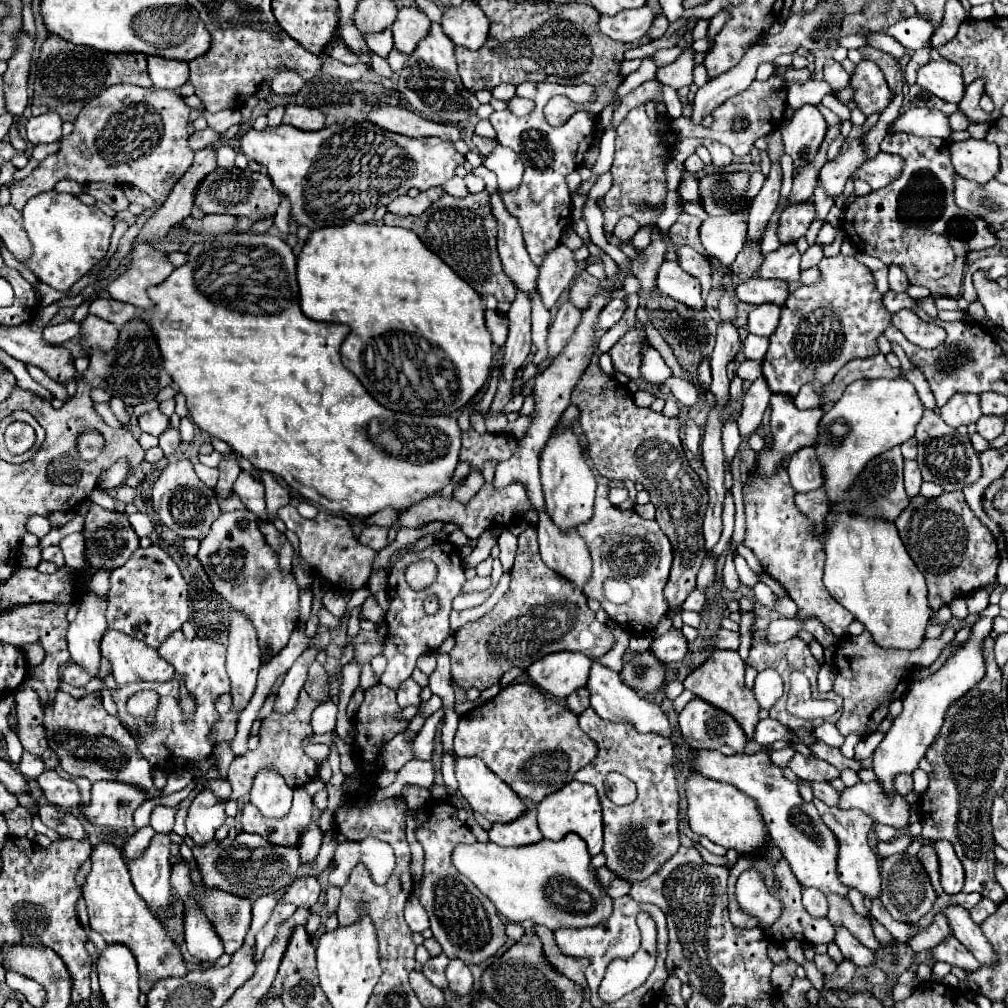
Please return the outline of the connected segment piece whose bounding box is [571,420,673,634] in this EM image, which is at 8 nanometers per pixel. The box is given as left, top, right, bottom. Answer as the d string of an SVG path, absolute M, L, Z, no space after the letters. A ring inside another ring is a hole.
M579 420L571 424L571 430L579 438L583 458L587 460L587 466L591 468L595 480L599 482L593 520L587 524L581 524L577 530L581 534L581 538L585 540L587 548L591 552L591 558L593 558L593 574L583 592L587 598L597 598L601 602L603 610L609 614L609 618L615 624L619 624L623 630L627 630L629 634L639 632L639 630L641 630L641 634L649 634L657 628L661 618L669 612L669 604L665 602L663 588L669 578L673 548L655 520L645 520L637 512L621 510L609 502L611 480L597 474L597 468L593 466L593 462L589 462L589 446L585 442L585 432L581 430ZM607 578L623 578L625 582L629 582L629 586L633 588L633 596L627 604L613 604L605 598L603 584Z

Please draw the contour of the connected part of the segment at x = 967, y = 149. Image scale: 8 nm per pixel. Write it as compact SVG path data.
M969 138L965 142L953 142L949 150L955 172L973 182L985 184L999 170L999 150L987 140Z

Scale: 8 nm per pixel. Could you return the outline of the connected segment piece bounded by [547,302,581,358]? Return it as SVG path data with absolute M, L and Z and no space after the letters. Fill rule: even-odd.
M571 302L561 304L561 308L557 310L555 320L549 328L549 336L547 336L549 356L547 358L555 358L563 350L563 346L573 336L573 330L577 330L579 320L581 320L581 310L579 308L575 308Z

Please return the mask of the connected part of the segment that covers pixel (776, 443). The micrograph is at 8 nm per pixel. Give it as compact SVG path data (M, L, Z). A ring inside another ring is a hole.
M773 394L771 396L771 422L769 422L773 442L769 448L763 448L761 452L757 452L755 468L771 478L781 468L781 464L785 462L787 456L791 456L793 452L797 452L805 446L811 446L817 440L817 424L821 420L821 416L823 416L823 410L799 410L789 396Z

